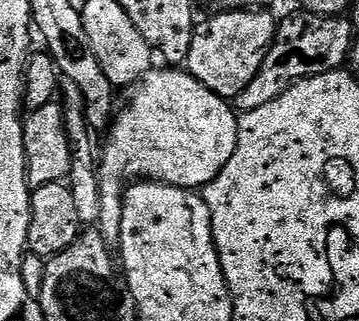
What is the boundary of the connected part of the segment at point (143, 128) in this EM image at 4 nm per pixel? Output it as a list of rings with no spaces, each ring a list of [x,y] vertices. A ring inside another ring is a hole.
[[[153,69],[131,88],[132,100],[124,112],[113,118],[107,132],[108,140],[102,143],[100,165],[100,196],[102,209],[98,230],[100,236],[109,243],[120,242],[122,229],[122,209],[124,208],[124,193],[129,181],[155,181],[169,183],[172,187],[187,187],[203,189],[222,169],[226,169],[226,161],[234,157],[234,149],[238,145],[238,125],[240,120],[233,104],[215,95],[206,85],[202,85],[193,75],[184,69]]]

